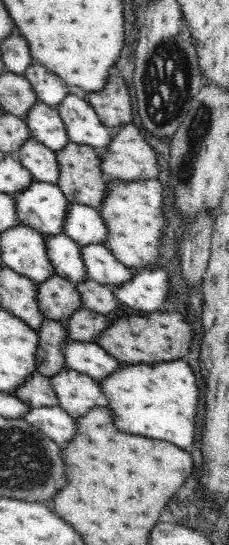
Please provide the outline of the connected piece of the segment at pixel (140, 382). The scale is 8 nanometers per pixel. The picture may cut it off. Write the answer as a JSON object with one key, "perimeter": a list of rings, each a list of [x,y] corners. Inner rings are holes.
{"perimeter":[[[187,361],[157,362],[157,364],[126,364],[111,376],[97,380],[107,396],[108,410],[121,432],[170,442],[183,450],[191,450],[197,442],[197,414],[201,390],[195,372]]]}

